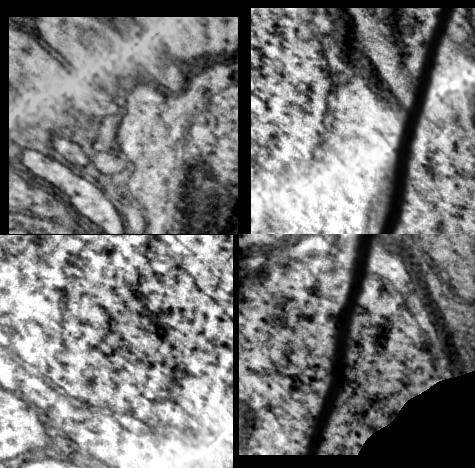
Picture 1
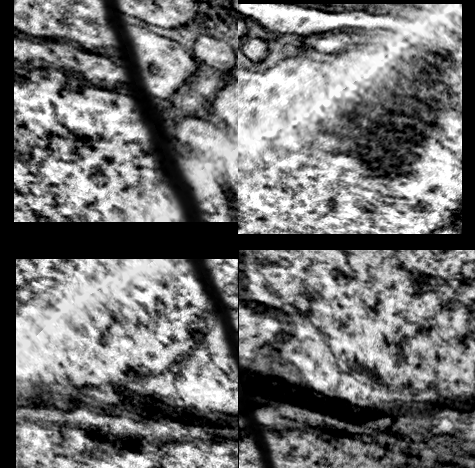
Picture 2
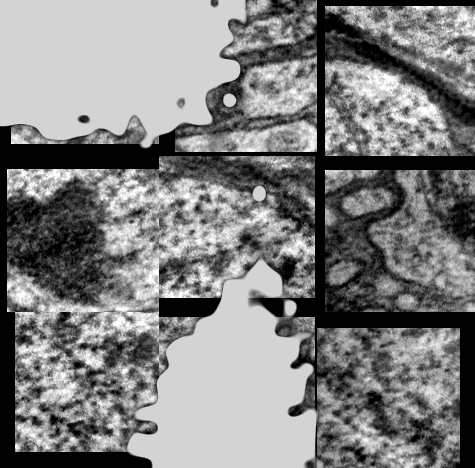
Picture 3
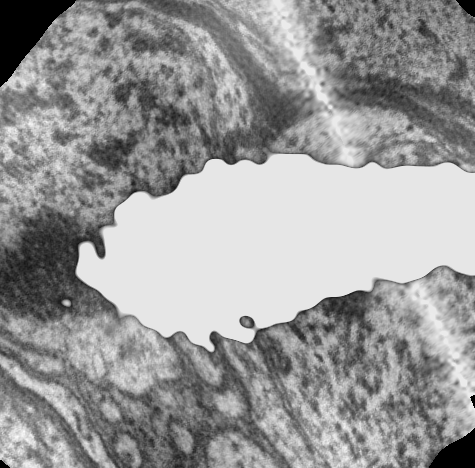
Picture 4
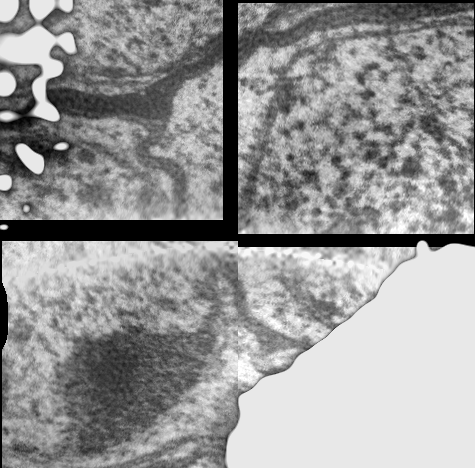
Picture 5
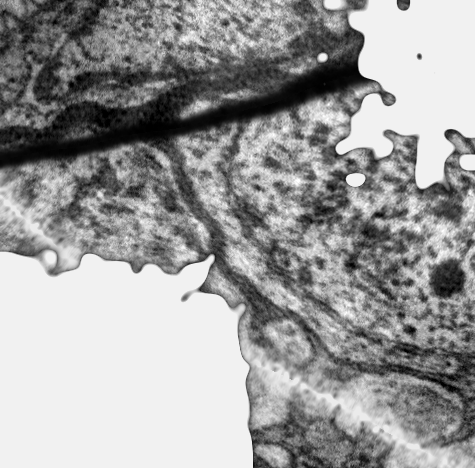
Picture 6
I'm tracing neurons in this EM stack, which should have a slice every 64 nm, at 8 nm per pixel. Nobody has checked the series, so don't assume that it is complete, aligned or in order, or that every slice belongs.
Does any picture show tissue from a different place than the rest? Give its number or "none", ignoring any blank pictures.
none

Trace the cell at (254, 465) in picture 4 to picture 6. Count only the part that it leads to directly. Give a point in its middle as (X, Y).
(391, 403)

